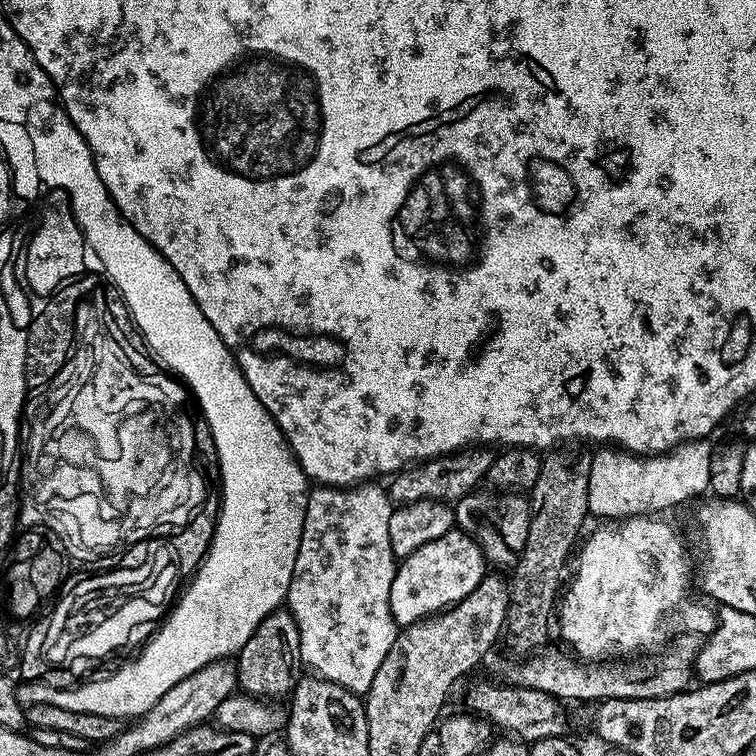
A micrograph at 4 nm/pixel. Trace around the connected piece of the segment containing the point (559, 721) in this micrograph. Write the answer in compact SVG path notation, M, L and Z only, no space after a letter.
M480 680L469 690L468 704L467 707L489 725L497 724L498 727L508 731L505 733L524 742L554 738L565 735L569 731L568 716L564 713L565 705L542 690L517 688L516 685L507 682L491 684L488 680Z

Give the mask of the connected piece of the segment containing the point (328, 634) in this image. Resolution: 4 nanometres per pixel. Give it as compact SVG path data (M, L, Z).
M365 482L347 488L335 486L316 486L308 493L306 506L306 522L302 526L302 542L298 546L298 558L294 562L294 574L290 578L288 587L287 611L298 622L300 635L300 658L305 669L311 670L315 675L326 678L330 682L338 682L342 687L350 689L357 694L367 693L370 682L374 682L374 674L378 674L378 666L382 666L382 658L390 654L390 646L394 646L394 638L398 625L392 619L390 610L390 586L394 582L394 574L398 567L398 557L390 550L390 514L394 501L379 483Z

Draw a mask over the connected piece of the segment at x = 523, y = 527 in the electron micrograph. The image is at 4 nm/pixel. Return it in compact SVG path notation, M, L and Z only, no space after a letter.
M477 490L455 501L456 528L475 538L489 565L497 564L508 570L515 565L517 556L526 546L526 534L530 534L532 505L527 495L518 492L487 491Z

